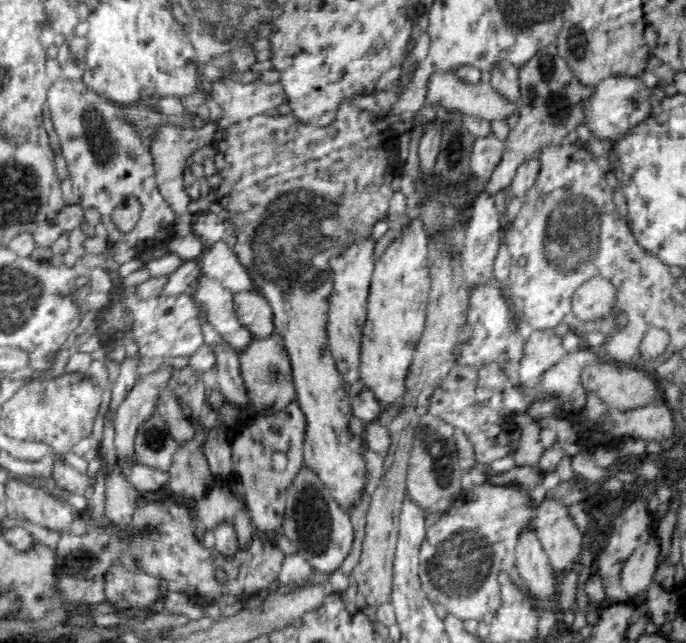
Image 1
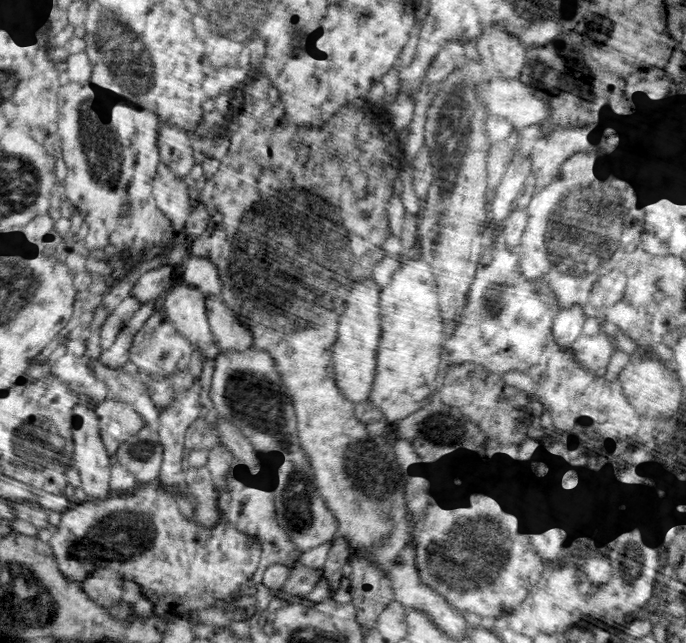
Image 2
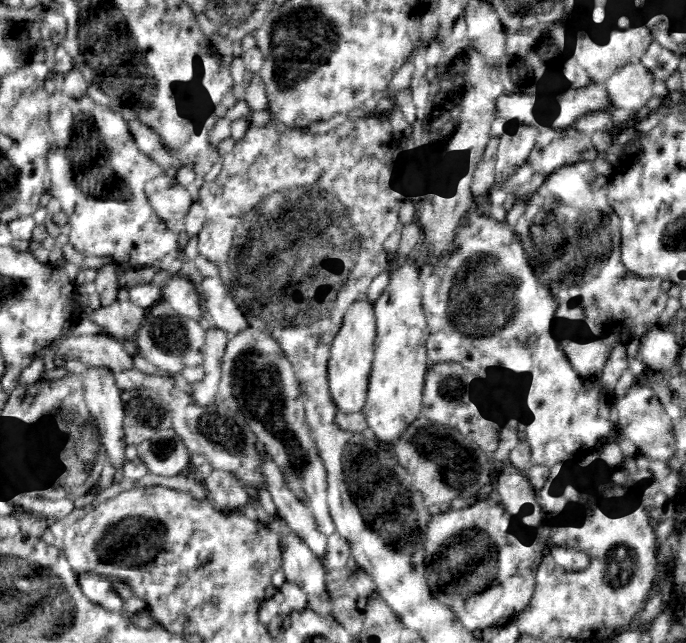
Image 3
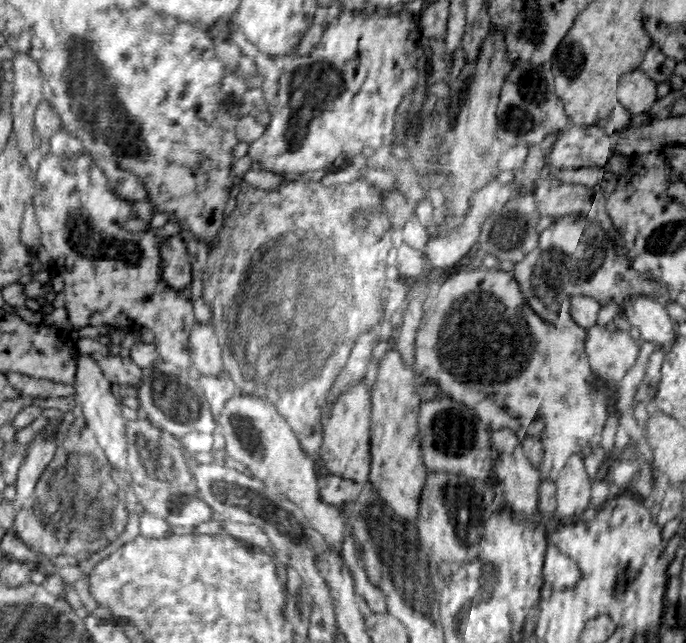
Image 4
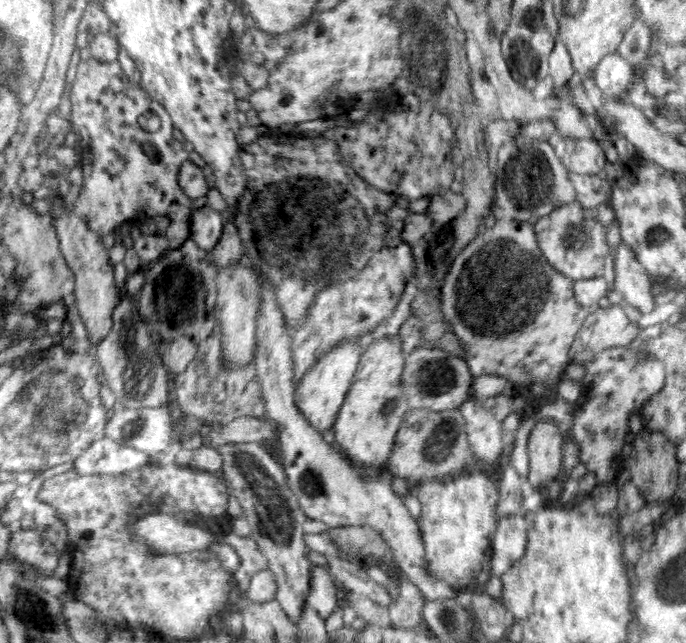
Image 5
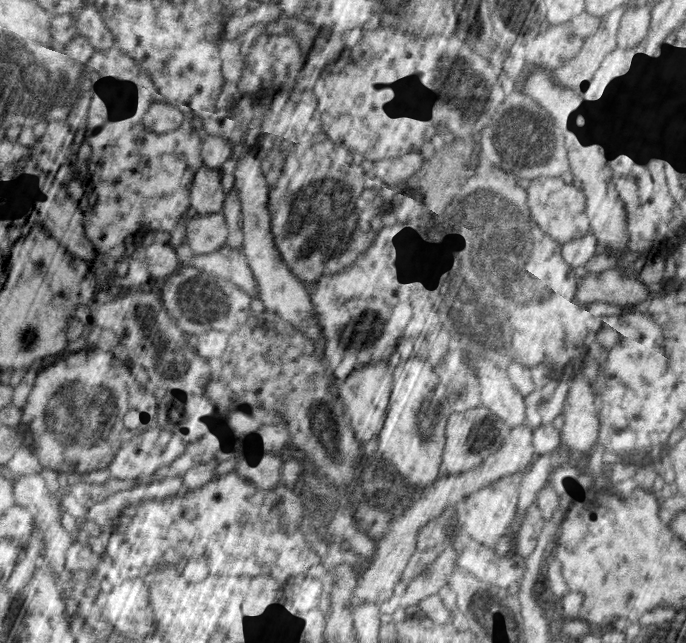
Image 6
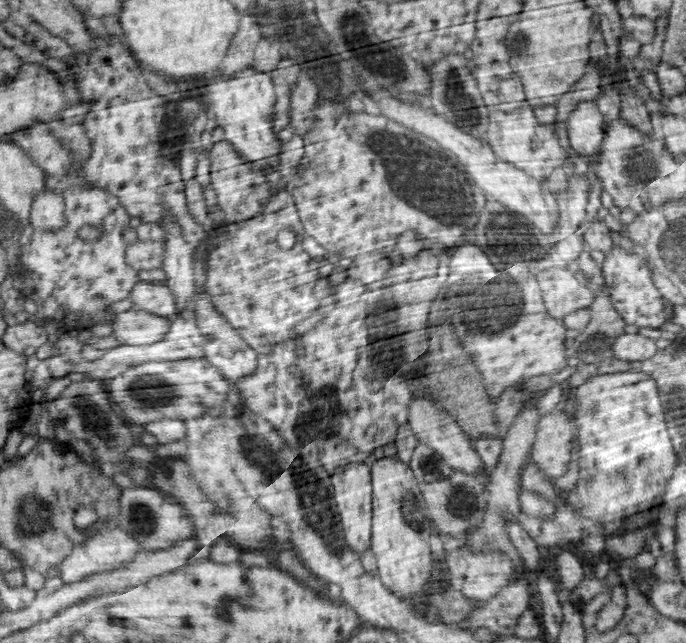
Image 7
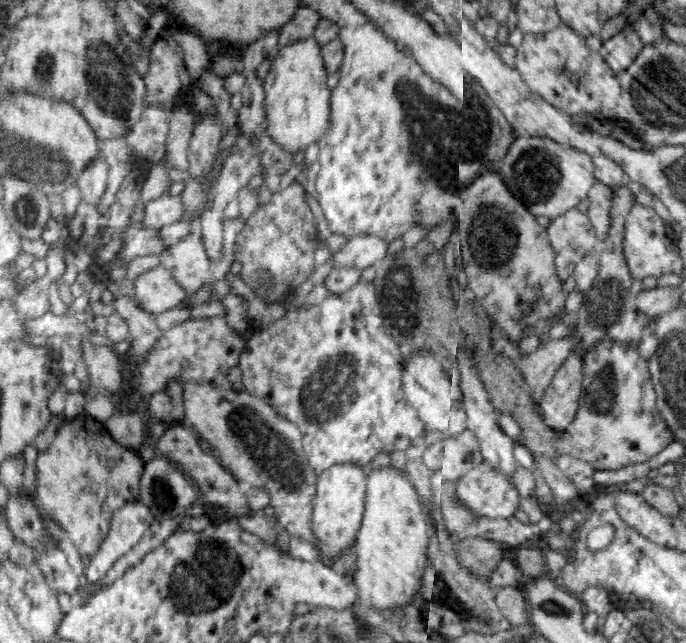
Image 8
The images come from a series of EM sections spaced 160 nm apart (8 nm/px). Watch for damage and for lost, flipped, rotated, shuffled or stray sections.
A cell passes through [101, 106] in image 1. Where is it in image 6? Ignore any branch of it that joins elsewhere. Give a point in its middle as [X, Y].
[143, 179]

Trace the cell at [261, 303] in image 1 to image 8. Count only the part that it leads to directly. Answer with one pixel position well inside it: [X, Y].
[158, 293]

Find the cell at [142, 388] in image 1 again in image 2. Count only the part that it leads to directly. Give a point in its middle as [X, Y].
[118, 422]

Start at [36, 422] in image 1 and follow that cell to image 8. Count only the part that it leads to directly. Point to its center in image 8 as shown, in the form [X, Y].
[89, 473]

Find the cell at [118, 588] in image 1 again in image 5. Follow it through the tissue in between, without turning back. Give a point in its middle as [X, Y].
[28, 548]

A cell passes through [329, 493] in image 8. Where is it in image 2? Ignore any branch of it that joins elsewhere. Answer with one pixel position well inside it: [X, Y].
[360, 332]

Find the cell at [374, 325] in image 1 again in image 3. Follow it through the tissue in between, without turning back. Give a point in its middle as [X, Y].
[395, 398]

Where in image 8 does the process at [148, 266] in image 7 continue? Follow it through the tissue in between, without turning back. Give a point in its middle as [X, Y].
[164, 211]

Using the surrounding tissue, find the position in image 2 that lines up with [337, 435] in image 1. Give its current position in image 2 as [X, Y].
[340, 441]

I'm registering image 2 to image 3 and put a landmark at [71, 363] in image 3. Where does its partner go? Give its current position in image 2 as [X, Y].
[53, 367]

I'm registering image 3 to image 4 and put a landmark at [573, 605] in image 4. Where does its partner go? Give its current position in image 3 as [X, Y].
[565, 587]

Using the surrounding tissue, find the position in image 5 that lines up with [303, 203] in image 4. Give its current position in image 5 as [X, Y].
[310, 147]

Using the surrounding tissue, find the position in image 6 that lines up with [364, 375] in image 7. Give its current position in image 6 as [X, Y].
[414, 293]

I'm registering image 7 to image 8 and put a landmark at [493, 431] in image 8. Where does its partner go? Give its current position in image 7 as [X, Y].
[483, 471]

